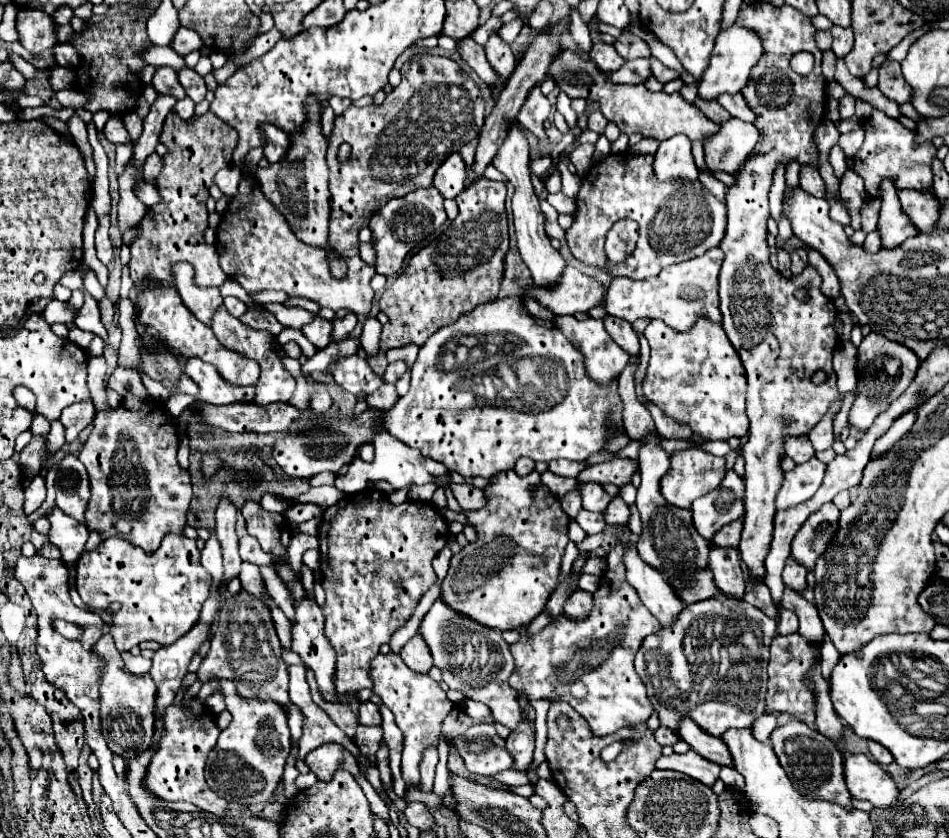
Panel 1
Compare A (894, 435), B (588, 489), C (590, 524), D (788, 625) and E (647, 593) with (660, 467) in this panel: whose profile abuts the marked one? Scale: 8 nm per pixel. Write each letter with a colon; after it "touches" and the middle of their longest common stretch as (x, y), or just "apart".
A: apart
B: apart
C: apart
D: apart
E: touches (646, 561)

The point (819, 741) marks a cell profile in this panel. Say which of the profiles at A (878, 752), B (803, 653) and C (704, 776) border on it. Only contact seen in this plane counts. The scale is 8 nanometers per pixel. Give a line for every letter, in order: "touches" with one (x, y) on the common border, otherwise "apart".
A: apart
B: touches (805, 723)
C: apart

